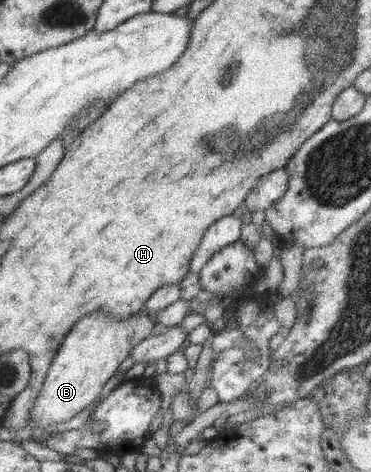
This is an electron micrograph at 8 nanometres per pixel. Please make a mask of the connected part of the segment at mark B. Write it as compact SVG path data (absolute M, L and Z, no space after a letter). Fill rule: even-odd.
M143 307L123 319L117 319L101 310L77 319L77 323L73 323L69 331L66 331L51 358L42 388L31 408L27 426L23 430L17 430L16 436L23 441L29 440L30 433L35 429L44 432L45 427L65 423L85 409L99 396L101 387L114 375L128 351L152 333L154 324L155 321L149 320L148 312Z

